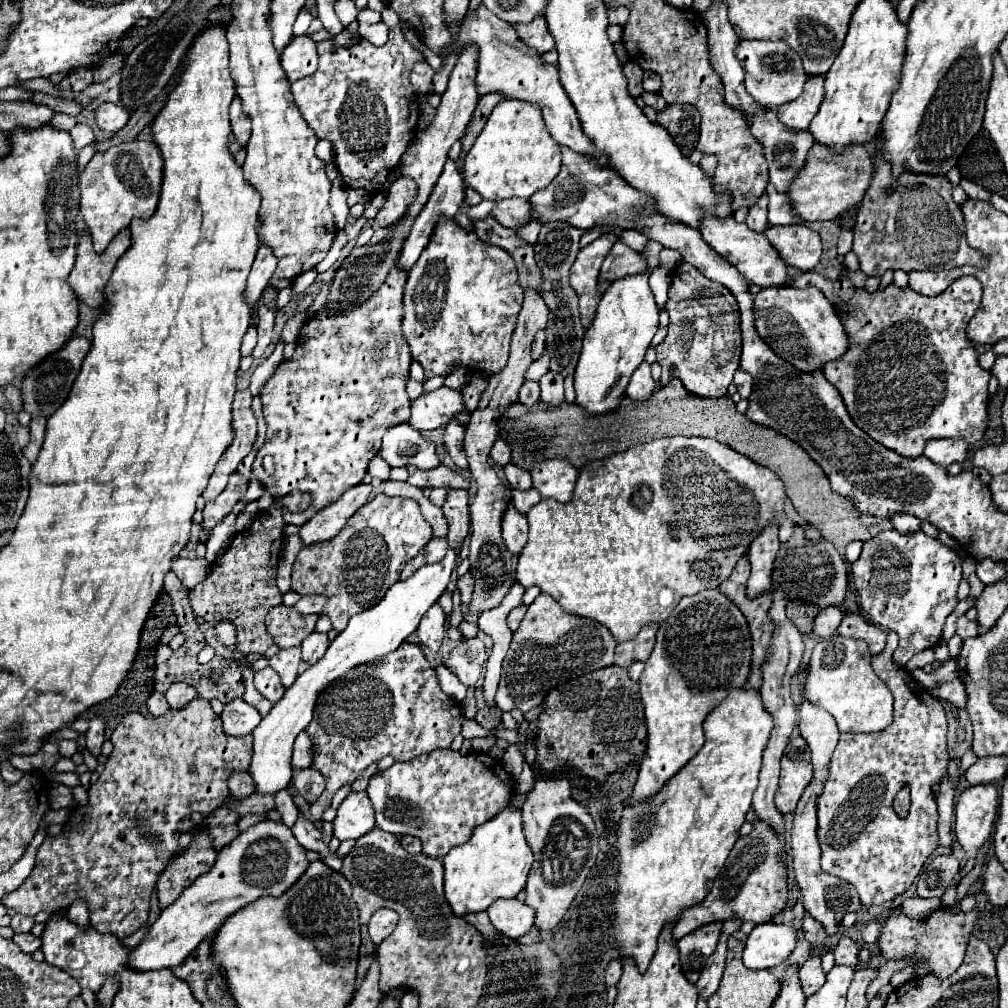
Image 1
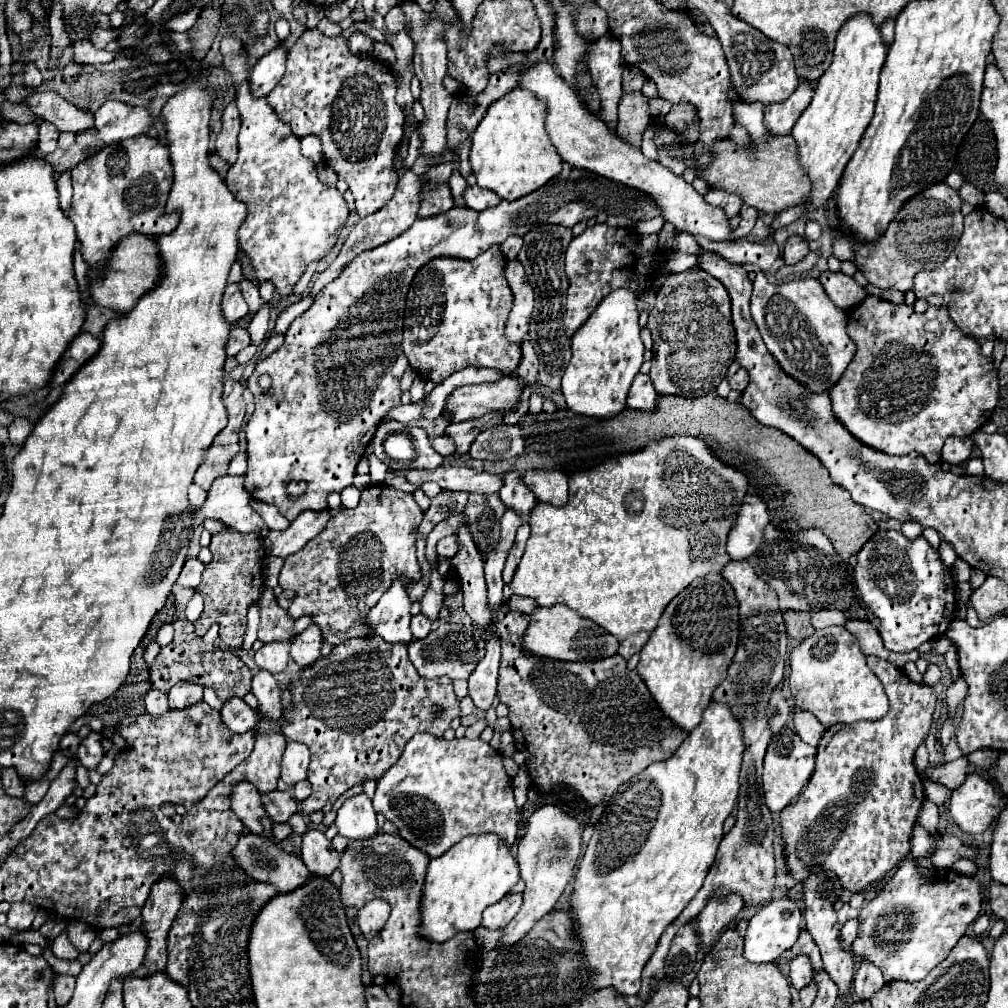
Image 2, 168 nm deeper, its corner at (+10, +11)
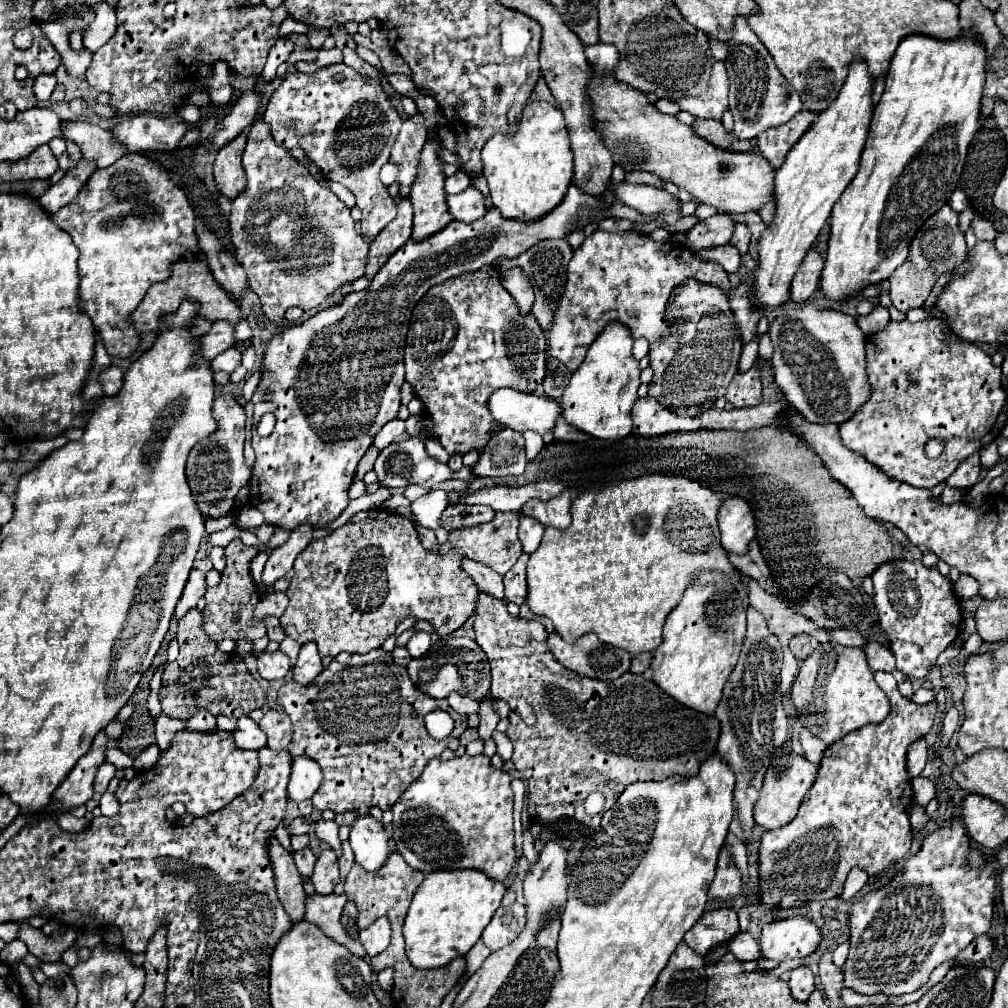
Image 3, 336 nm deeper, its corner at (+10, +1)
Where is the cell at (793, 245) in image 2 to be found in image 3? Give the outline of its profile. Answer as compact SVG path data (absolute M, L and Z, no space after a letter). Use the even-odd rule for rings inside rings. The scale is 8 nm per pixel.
M812 248L808 252L808 256L804 258L804 262L800 264L800 268L798 268L798 272L796 272L794 280L792 280L792 300L794 302L804 304L804 302L810 300L810 296L818 288L822 268L824 268L822 256Z

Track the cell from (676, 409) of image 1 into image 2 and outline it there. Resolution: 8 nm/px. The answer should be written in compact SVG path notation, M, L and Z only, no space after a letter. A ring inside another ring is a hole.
M714 392L702 398L658 396L658 408L654 408L654 412L624 408L620 414L604 420L580 416L568 408L554 410L552 414L526 414L520 418L518 426L524 432L526 452L508 460L510 464L498 466L498 472L516 470L524 474L532 468L554 468L574 474L592 468L592 462L598 464L610 456L618 456L618 452L622 454L638 450L650 440L674 434L690 434L704 438L716 456L748 476L750 488L756 490L756 494L772 510L774 526L782 526L784 530L800 530L810 526L822 528L844 562L848 562L848 556L856 554L878 530L878 524L870 518L870 514L866 514L866 510L856 504L844 488L830 480L826 468L812 452L802 448L784 432L758 424L758 420L754 420L742 404L728 402Z

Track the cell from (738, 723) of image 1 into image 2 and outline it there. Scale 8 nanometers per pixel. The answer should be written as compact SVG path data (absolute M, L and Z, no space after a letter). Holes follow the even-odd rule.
M712 700L706 712L702 712L702 722L668 760L648 766L630 782L622 784L608 800L578 866L570 902L572 918L578 922L576 936L584 944L588 968L594 972L594 978L590 980L594 988L614 986L620 994L640 992L642 968L652 956L658 938L702 888L714 862L718 844L724 836L724 820L732 814L738 798L744 748L740 720L732 716L730 706Z

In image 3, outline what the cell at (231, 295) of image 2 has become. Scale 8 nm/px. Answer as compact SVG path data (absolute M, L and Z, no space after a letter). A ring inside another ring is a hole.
M214 322L212 330L200 338L198 354L206 362L210 362L232 346L232 338L234 338L234 326L230 322Z

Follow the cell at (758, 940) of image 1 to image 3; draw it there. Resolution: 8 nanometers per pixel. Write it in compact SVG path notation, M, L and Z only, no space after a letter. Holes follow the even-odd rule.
M794 916L794 918L770 922L770 924L764 926L762 940L760 940L764 958L760 958L758 962L754 962L752 966L756 966L756 964L780 964L780 962L790 960L790 958L810 956L812 952L816 952L816 948L818 948L820 942L822 942L822 930L812 920L808 920L804 916Z

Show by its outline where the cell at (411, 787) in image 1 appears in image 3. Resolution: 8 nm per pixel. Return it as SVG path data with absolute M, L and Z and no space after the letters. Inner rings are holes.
M460 756L448 762L430 760L420 778L394 804L394 842L404 860L428 874L436 870L482 870L488 878L504 880L514 864L512 776L496 770L490 758Z

